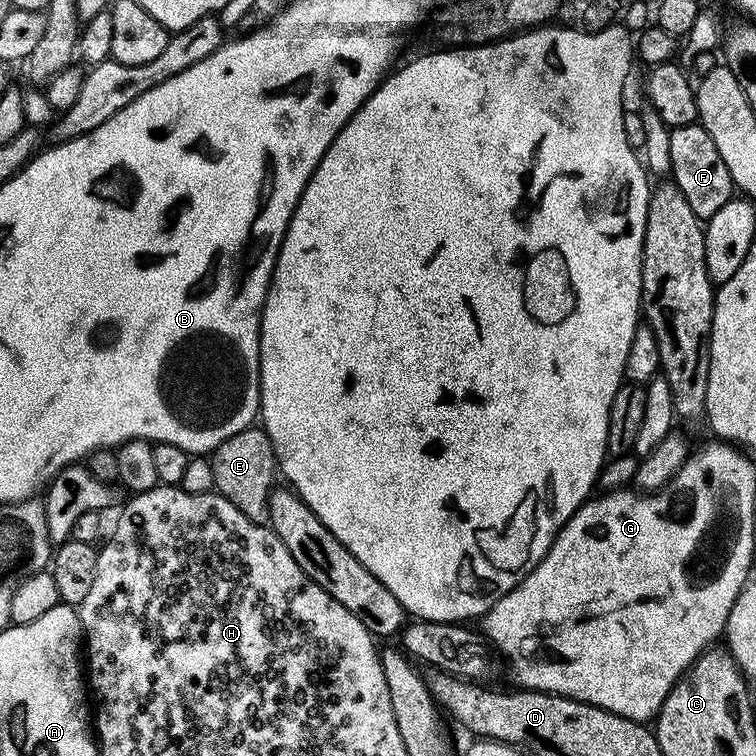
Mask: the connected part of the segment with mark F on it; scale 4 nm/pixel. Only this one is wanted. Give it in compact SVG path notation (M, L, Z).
M699 122L678 126L670 131L670 173L671 183L686 194L686 202L690 202L690 210L701 222L707 222L726 206L726 202L734 199L734 185L730 178L730 170L726 170L726 162L722 162L722 154L718 154L718 146L714 146L714 138L706 134Z

